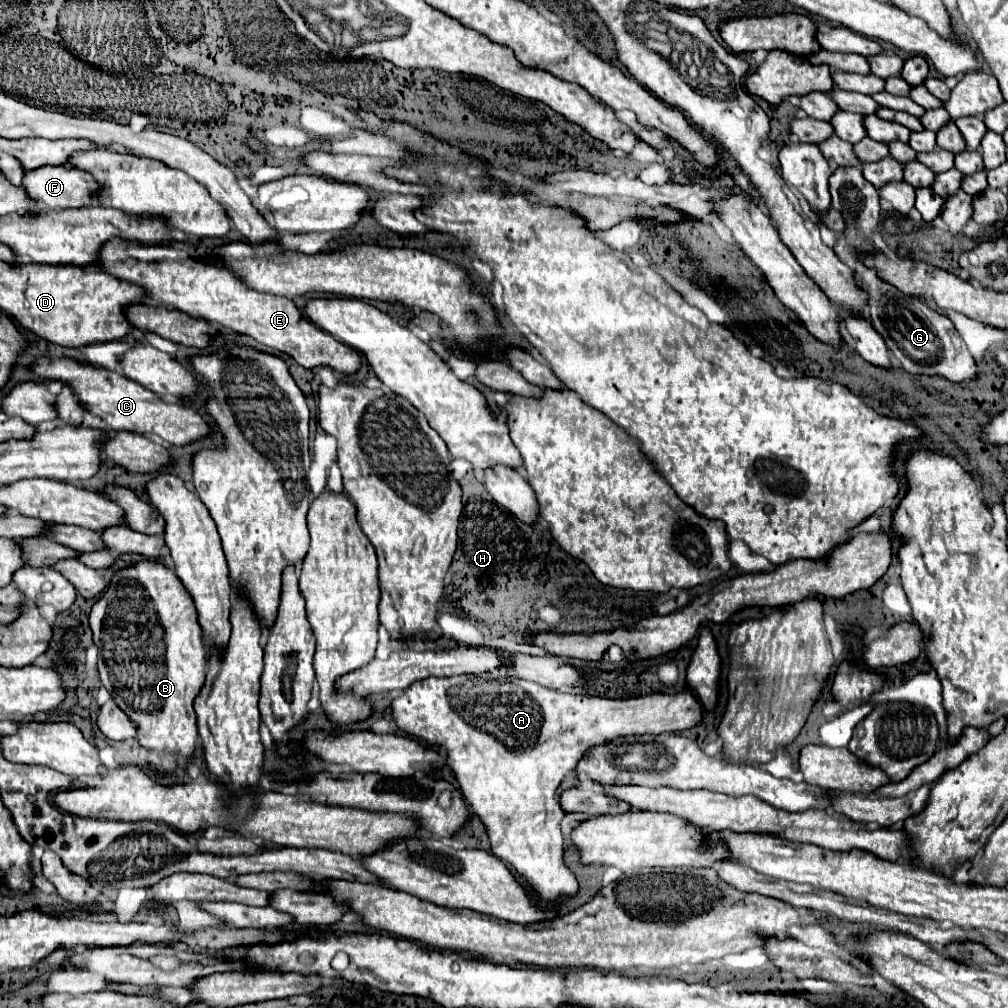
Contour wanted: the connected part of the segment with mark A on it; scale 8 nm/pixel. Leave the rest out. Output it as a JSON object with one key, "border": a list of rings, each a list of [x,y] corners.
{"border":[[[489,674],[473,676],[473,680],[459,680],[457,676],[427,678],[415,682],[403,692],[403,696],[393,700],[393,718],[401,730],[413,734],[429,746],[447,752],[449,768],[457,778],[461,792],[467,796],[473,812],[487,826],[493,854],[517,870],[517,874],[525,878],[527,884],[537,892],[543,904],[573,898],[579,888],[573,872],[563,862],[563,834],[559,826],[563,810],[557,800],[557,786],[563,776],[569,770],[575,770],[581,756],[597,744],[607,744],[621,736],[681,732],[701,724],[703,712],[703,704],[691,690],[675,694],[655,692],[623,700],[581,698],[543,688],[521,678],[497,680]]]}

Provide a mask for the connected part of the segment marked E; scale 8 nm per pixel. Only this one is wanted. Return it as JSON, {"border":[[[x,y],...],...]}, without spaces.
{"border":[[[109,240],[101,252],[103,272],[139,284],[147,290],[149,302],[161,306],[173,306],[185,314],[201,316],[209,322],[217,322],[237,334],[247,334],[259,340],[265,346],[271,346],[287,356],[291,356],[305,370],[317,366],[329,366],[343,374],[355,374],[361,368],[361,356],[355,348],[337,342],[325,330],[319,330],[308,317],[301,312],[293,300],[273,294],[261,294],[253,288],[247,288],[239,282],[239,276],[229,268],[215,266],[211,262],[201,262],[195,258],[181,260],[163,252],[161,246],[141,246],[129,240]]]}

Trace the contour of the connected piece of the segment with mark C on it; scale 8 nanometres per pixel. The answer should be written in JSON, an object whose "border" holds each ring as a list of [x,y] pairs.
{"border":[[[39,358],[39,362],[33,366],[33,372],[37,376],[53,378],[53,380],[69,384],[73,388],[75,396],[87,406],[87,410],[91,414],[97,414],[99,418],[103,418],[111,430],[135,432],[135,434],[157,434],[159,438],[167,440],[173,446],[187,446],[187,444],[207,438],[211,434],[209,424],[205,422],[205,418],[199,412],[179,406],[179,404],[163,402],[151,390],[145,390],[143,386],[135,384],[133,380],[129,380],[117,372],[111,372],[107,368],[79,364],[69,358],[61,358],[61,360]]]}

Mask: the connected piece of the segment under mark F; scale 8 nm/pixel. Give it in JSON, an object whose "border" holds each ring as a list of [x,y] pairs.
{"border":[[[41,166],[27,172],[23,186],[43,210],[91,206],[91,196],[99,192],[89,172],[65,166]]]}

